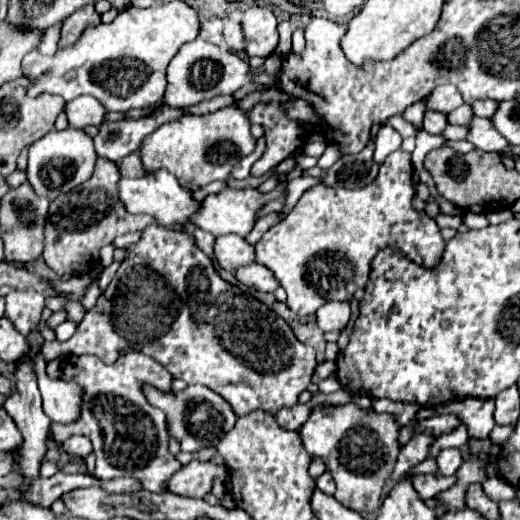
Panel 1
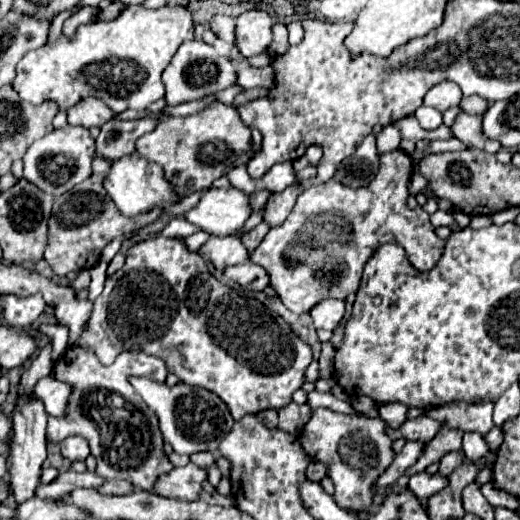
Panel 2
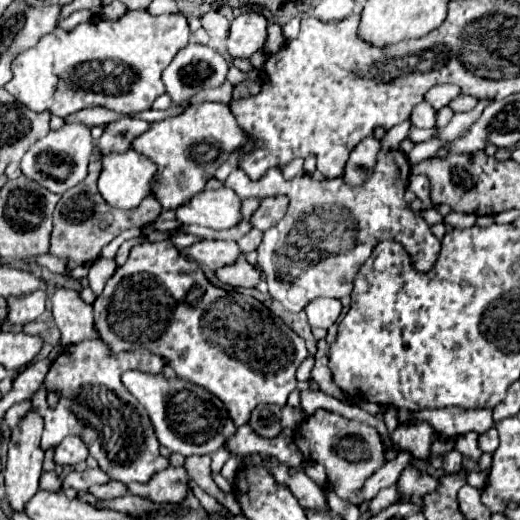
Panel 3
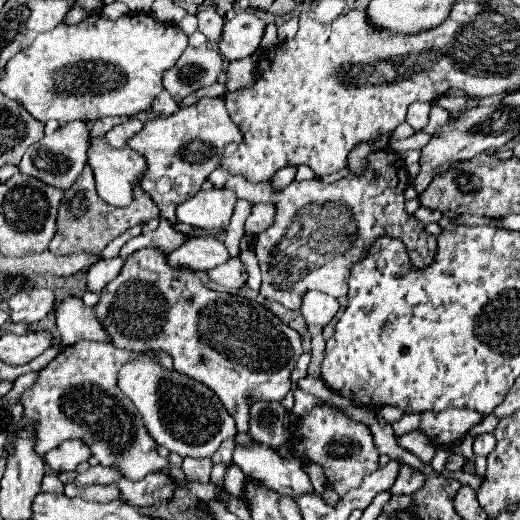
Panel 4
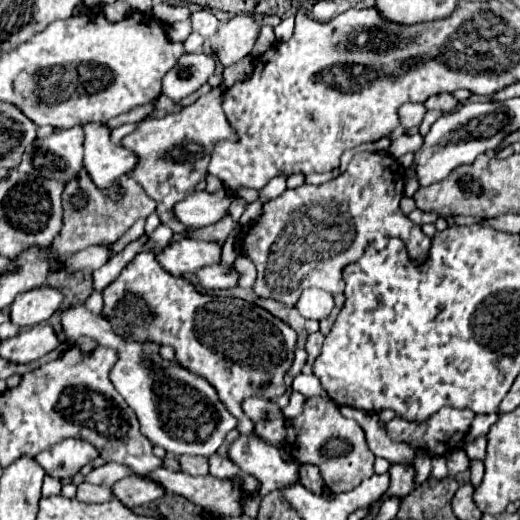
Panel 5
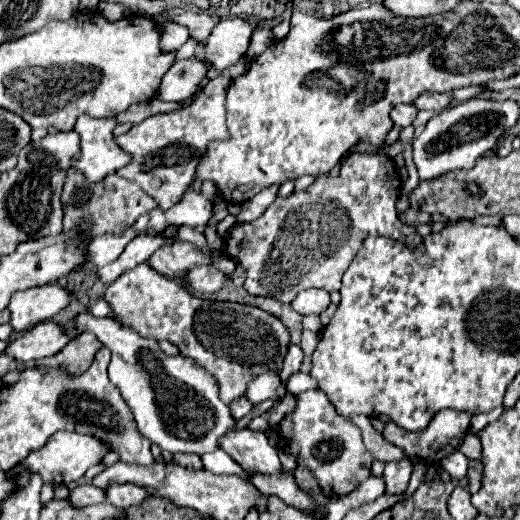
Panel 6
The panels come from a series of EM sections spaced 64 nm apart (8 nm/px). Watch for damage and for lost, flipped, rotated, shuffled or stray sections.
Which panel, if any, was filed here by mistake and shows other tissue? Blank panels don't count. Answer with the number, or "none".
none

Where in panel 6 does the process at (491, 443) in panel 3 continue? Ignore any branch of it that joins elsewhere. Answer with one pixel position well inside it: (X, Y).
(471, 448)

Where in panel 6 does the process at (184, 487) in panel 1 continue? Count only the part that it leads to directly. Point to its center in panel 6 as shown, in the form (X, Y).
(125, 496)

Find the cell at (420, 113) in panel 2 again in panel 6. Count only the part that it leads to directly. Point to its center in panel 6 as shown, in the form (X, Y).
(404, 115)

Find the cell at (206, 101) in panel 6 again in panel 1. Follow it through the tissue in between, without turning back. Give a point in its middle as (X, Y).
(198, 150)

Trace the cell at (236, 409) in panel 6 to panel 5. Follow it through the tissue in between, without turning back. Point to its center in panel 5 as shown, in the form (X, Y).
(270, 422)

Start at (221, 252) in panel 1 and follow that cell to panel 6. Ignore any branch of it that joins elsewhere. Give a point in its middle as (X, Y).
(174, 259)

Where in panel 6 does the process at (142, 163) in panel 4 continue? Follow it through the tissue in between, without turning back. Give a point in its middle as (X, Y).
(100, 156)

